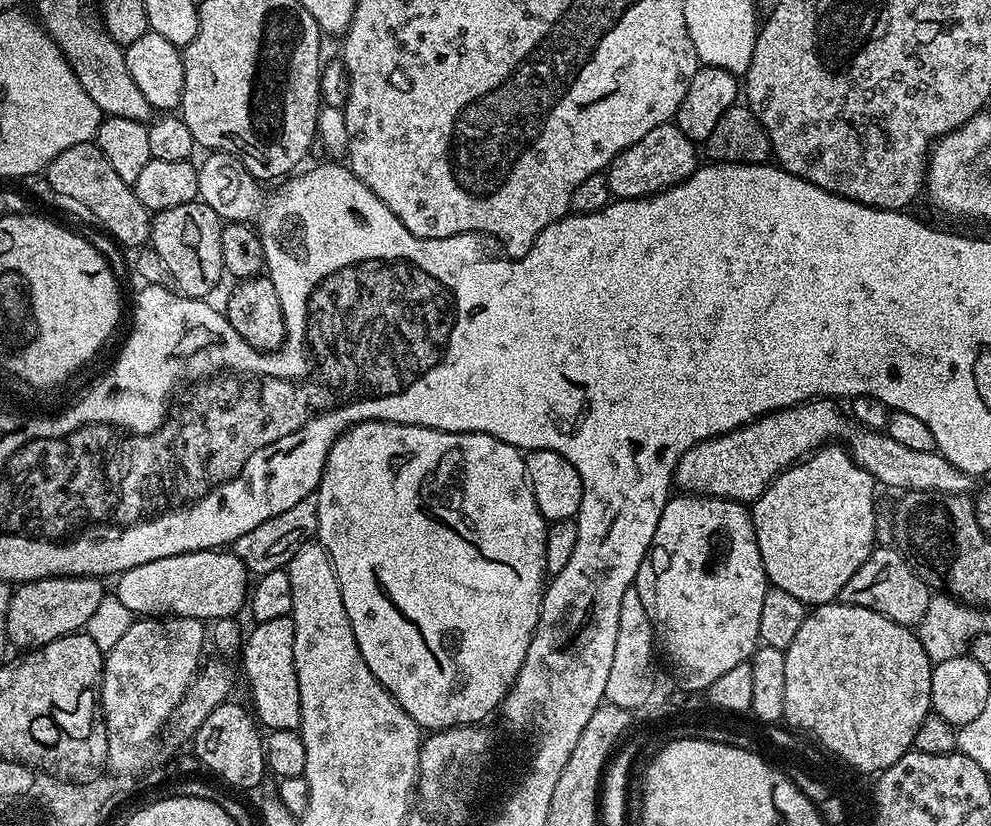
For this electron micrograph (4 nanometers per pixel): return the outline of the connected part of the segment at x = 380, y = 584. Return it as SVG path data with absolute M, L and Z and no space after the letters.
M367 420L347 428L334 442L324 463L320 486L314 495L318 498L318 530L316 536L328 552L342 590L342 602L370 666L370 674L391 692L392 697L414 718L424 730L439 730L457 726L476 726L499 709L504 697L512 689L512 683L522 670L526 650L530 650L530 638L536 629L546 587L546 534L548 529L544 515L534 502L532 487L528 484L528 471L521 449L510 446L485 432L443 432L423 428L421 424L399 424L389 420Z

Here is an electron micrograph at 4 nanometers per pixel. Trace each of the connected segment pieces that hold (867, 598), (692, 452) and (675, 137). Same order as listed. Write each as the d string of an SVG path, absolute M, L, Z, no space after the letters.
M875 547L870 558L866 558L866 562L862 562L858 570L854 570L850 582L842 586L838 600L841 604L874 610L899 624L916 626L926 614L926 606L932 598L933 593L928 585L916 576L915 570L908 564L908 559L900 551L895 547Z
M817 398L808 400L804 404L796 404L793 408L779 408L777 412L768 412L753 420L751 424L744 424L741 428L734 429L733 432L695 444L693 448L686 450L686 454L682 454L680 461L676 463L675 487L684 494L723 496L725 500L737 500L739 504L751 505L785 468L799 464L816 449L840 438L836 436L844 432L844 416L832 404L835 403L831 399Z
M675 122L654 126L646 138L638 138L634 146L622 150L622 154L618 154L608 165L606 175L613 197L618 200L637 200L681 184L698 167L696 148L694 141L686 138Z

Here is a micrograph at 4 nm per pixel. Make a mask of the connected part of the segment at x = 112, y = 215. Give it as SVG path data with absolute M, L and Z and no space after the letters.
M94 142L70 146L70 150L62 150L62 154L58 154L58 158L54 158L48 163L46 177L54 194L62 194L62 196L77 201L83 211L87 214L89 212L118 243L125 244L126 247L132 248L131 250L139 249L149 243L152 234L153 213L149 212L146 206L142 206L142 202L138 202L132 185L122 182L122 178L118 178L118 173L111 168L110 162L106 162L102 150Z

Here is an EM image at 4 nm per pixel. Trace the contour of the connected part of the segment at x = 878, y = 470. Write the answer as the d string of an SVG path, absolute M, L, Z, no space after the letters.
M856 430L856 433L846 441L846 447L858 462L858 466L865 468L872 475L877 485L884 487L885 484L888 488L901 488L905 494L914 492L931 492L933 494L944 492L948 496L967 496L973 491L972 484L974 484L974 478L970 474L958 470L958 466L954 466L954 462L950 462L942 453L937 451L931 452L930 450L910 450L907 446L894 442L894 438L890 438L884 432Z

